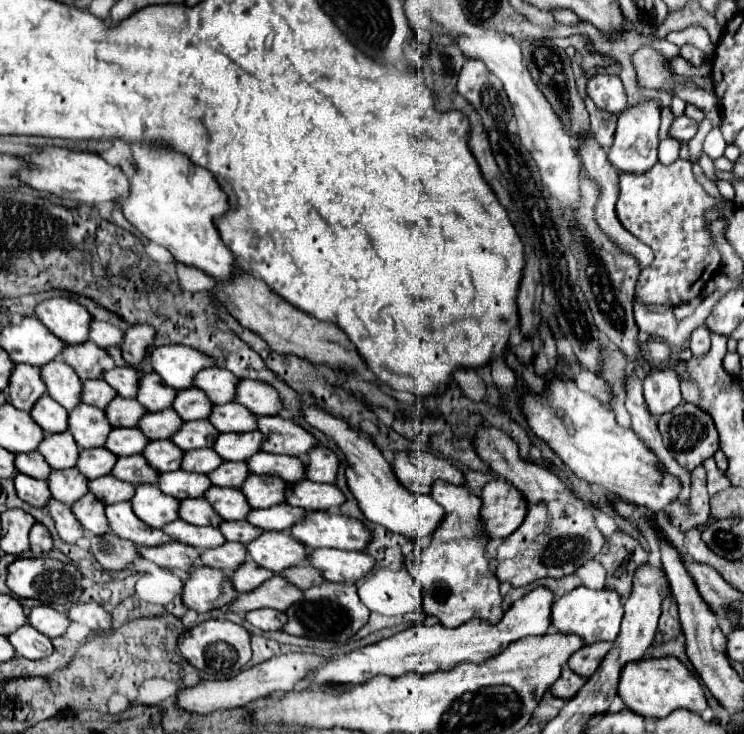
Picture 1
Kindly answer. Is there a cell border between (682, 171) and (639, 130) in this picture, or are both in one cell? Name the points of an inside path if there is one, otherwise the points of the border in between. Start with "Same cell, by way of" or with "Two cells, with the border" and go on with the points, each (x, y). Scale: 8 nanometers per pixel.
Two cells, with the border (619, 172), (647, 172), (648, 170), (652, 169), (652, 166), (654, 166), (656, 162), (659, 161)

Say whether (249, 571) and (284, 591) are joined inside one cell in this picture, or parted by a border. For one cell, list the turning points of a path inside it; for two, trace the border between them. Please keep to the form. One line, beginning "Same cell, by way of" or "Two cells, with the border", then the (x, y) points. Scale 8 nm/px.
Two cells, with the border (238, 594), (252, 592), (252, 590), (259, 588), (264, 582), (266, 582), (266, 580), (269, 580), (273, 576), (273, 574)

